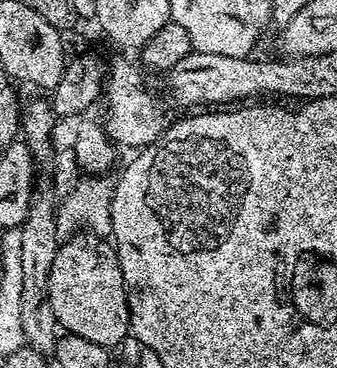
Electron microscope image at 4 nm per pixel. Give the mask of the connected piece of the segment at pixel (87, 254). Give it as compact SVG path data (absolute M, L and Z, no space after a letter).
M88 230L74 234L60 245L55 254L54 265L49 276L49 300L58 325L68 335L87 338L110 350L116 349L121 341L130 335L129 300L125 296L125 283L119 266L116 247L108 239Z

